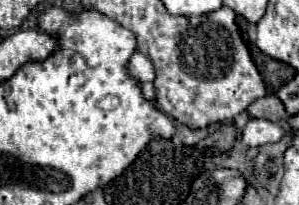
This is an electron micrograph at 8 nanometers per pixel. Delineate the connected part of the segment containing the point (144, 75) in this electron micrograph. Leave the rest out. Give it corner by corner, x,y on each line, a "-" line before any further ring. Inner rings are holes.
133,53
131,61
129,61
129,73
139,79
139,81
149,81
153,83
155,81
155,67
153,67
153,61
143,55
143,53

